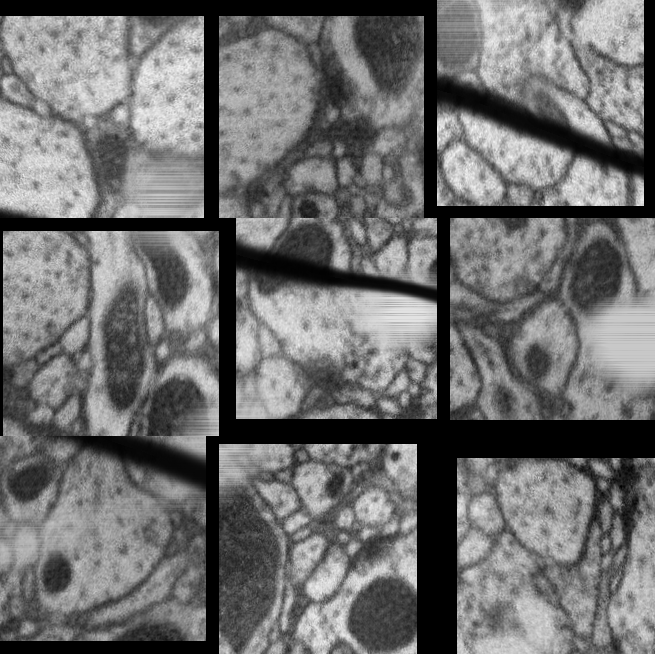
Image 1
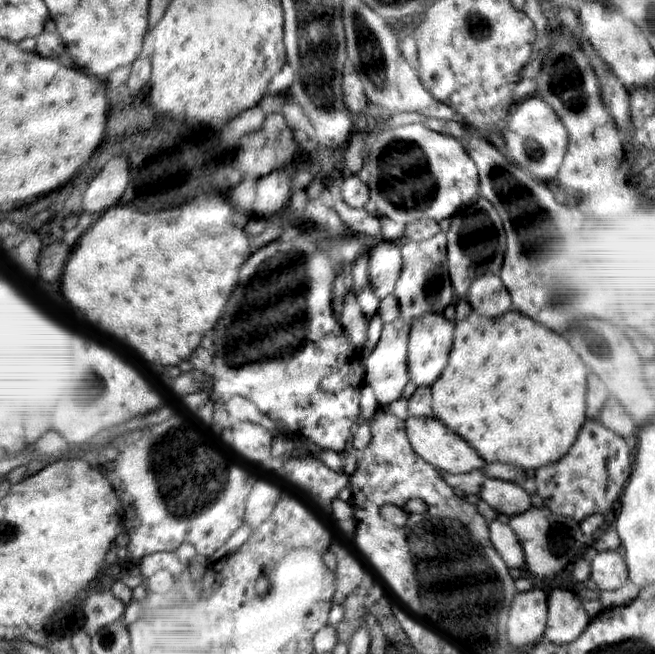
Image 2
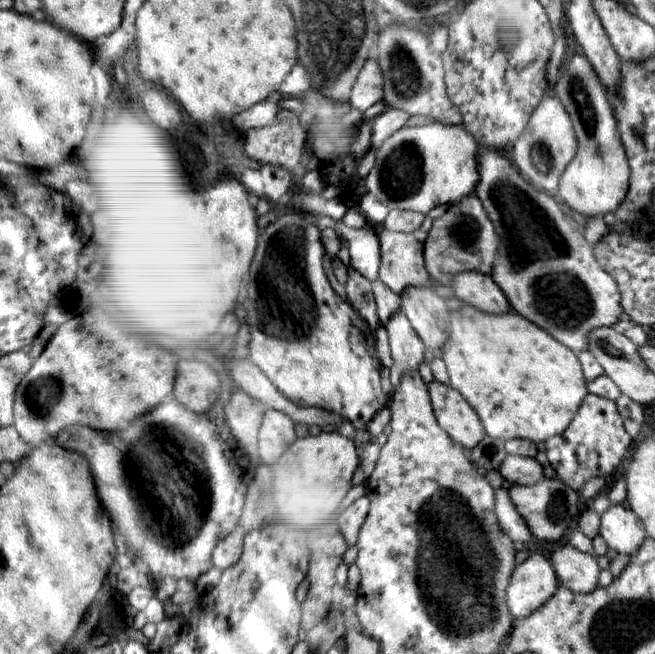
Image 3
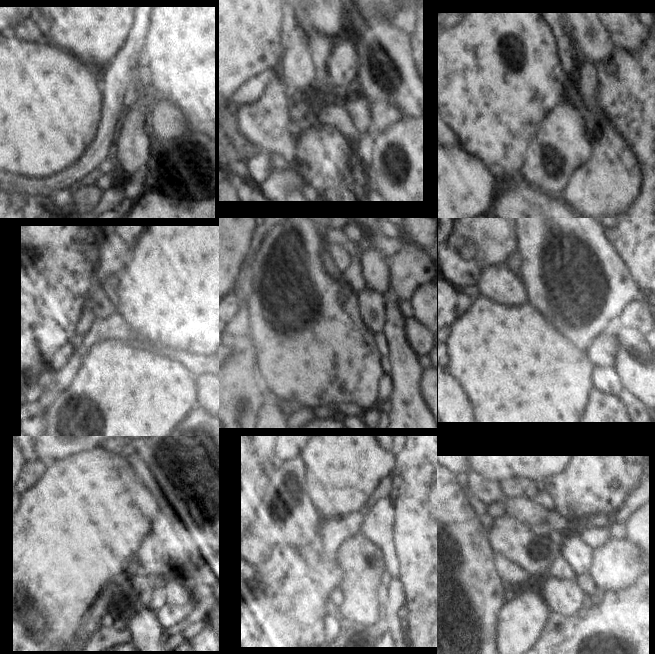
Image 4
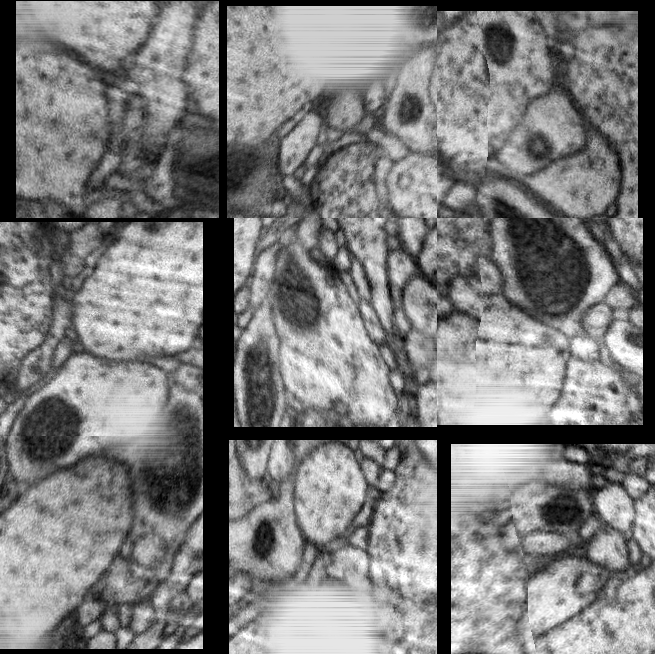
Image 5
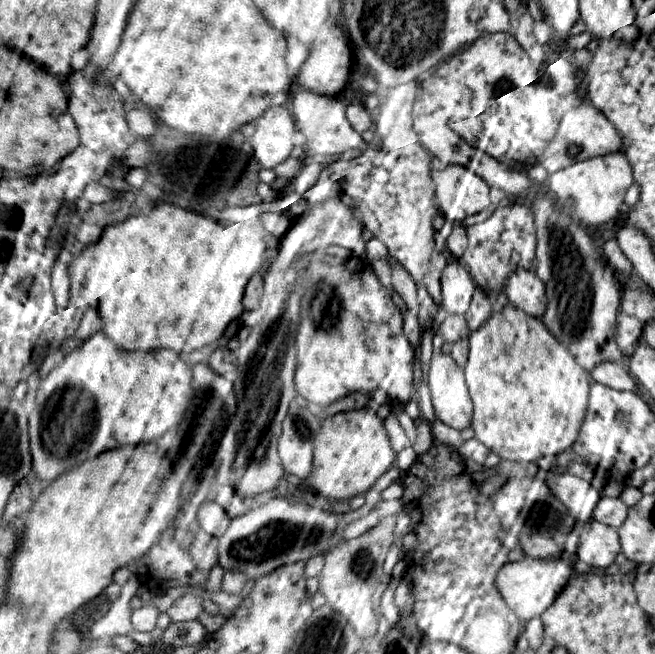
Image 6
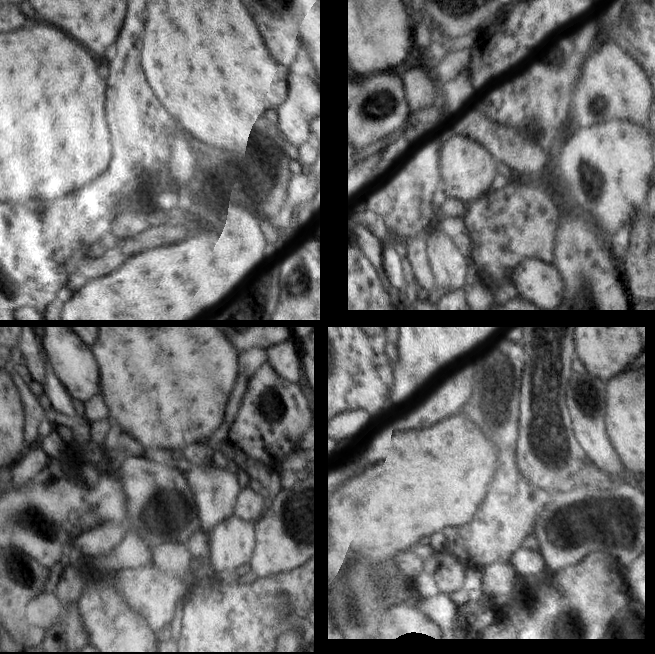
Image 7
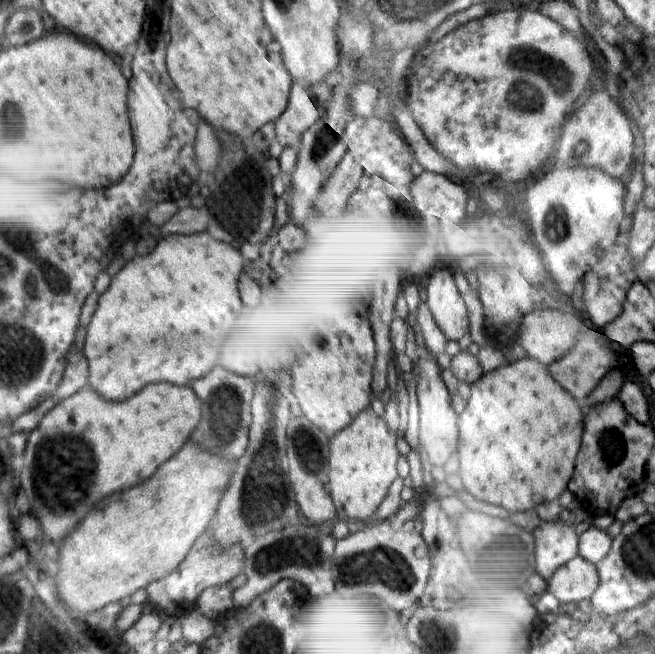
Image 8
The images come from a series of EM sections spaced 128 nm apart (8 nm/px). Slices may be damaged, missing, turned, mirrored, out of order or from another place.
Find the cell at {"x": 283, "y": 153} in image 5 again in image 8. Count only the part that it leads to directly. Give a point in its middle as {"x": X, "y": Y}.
{"x": 304, "y": 111}

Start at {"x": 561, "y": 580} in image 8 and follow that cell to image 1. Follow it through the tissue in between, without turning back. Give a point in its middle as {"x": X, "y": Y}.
{"x": 330, "y": 576}

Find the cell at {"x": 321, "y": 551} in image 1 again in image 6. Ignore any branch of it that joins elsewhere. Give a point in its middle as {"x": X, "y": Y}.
{"x": 529, "y": 586}

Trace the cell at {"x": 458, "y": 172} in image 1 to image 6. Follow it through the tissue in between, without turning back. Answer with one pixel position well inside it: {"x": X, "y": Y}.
{"x": 447, "y": 384}

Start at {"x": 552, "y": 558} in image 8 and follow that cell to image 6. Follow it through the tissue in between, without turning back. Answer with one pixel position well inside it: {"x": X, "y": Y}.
{"x": 578, "y": 494}

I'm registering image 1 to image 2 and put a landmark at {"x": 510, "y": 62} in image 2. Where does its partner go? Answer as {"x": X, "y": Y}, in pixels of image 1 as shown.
{"x": 545, "y": 263}

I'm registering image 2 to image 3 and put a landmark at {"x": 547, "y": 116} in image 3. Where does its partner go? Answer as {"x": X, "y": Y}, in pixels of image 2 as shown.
{"x": 539, "y": 116}

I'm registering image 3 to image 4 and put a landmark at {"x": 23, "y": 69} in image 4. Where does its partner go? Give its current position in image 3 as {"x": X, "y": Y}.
{"x": 11, "y": 41}

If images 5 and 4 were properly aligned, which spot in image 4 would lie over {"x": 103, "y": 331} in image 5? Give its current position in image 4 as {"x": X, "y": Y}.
{"x": 137, "y": 324}

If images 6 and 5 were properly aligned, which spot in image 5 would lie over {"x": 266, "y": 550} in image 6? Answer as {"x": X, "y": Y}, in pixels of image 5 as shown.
{"x": 258, "y": 572}

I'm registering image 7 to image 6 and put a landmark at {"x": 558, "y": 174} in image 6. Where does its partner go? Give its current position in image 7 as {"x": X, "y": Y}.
{"x": 573, "y": 132}

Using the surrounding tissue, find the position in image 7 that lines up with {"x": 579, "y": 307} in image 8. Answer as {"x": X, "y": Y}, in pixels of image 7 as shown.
{"x": 615, "y": 282}

